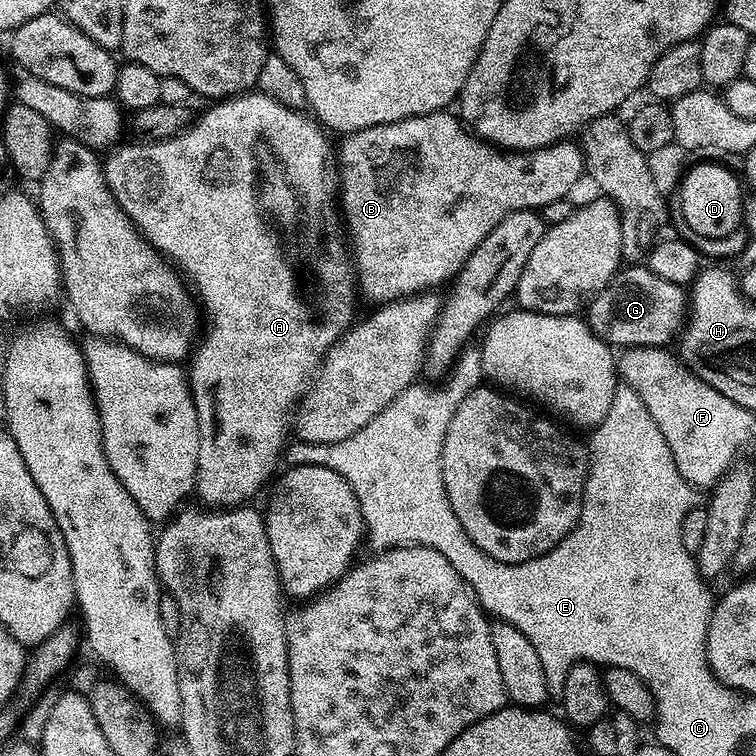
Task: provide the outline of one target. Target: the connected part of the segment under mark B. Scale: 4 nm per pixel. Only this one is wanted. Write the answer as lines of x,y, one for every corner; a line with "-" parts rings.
441,110
439,112
431,112
428,116
411,116
405,120
399,120
393,124
379,124
373,128
363,128
357,132
345,135
344,140
338,144
338,157
343,171
342,181
344,187
344,202
347,204
348,210
348,220
352,223
352,233
348,235
347,239
350,241
350,256
354,261
354,276
358,281
359,291
368,300
373,300
373,305
379,306
381,304
386,304
390,300
403,300
405,296
415,296
419,293
426,292
435,289
437,286
435,284
440,284
445,280
445,282
451,281
455,277
456,273
460,271
460,267
470,258
470,254
475,248
486,238
486,234
490,234
490,230
494,230
494,226
498,226
498,222
502,222
502,218
506,218
511,212
518,212
521,210
544,210
547,204
556,204
559,202
563,196
568,196
572,192
572,187
580,180
580,175
583,177
585,175
586,169
584,167
584,154
579,143
568,144
572,142
561,142
559,144
550,144
546,148
536,148
532,152
513,152
511,150
497,150
495,147
489,146
481,142
465,125
462,123
459,115
453,114
451,116
451,111

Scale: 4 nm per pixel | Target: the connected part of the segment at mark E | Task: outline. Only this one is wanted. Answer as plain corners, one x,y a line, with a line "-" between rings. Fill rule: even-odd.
465,347
464,351
457,356
456,363
448,369
446,375
441,379
444,380
441,384
432,385
423,384
423,382
412,384
406,390
402,390
402,394
398,394
398,398
394,398
394,402
390,402
390,406
386,406
370,422
366,422
366,426
362,430
350,434
350,438
346,438
337,444
289,443
284,449
283,463
288,466
317,464
342,474
342,478
346,478
346,482
358,498
360,513
364,515
366,536
367,539
372,539
373,549
383,550
385,548
399,548
409,544
420,544
423,548
438,550
438,554
442,554
442,558
446,558
446,562
450,562
450,566
454,566
454,570
458,570
461,578
468,583
470,590
476,596
476,600
480,603
480,607
484,609
489,617
495,618
497,621
503,621
505,624
512,624
534,644
534,649
537,650
538,656
542,660
549,697
556,698
557,696
557,698
560,698
564,696
566,674
571,670
573,664
587,662
593,666
601,666
600,664
608,666
613,663
612,652
614,655
620,656
619,668
630,670
634,674
638,674
638,678
643,680
652,680
652,684
656,684
656,688
660,688
660,692
668,692
668,688
664,688
664,684
680,684
680,680
672,680
672,672
680,672
680,668
688,668
688,676
696,676
696,680
708,680
708,676
704,676
704,661
708,659
708,623
712,617
714,596
708,593
707,587
709,585
696,566
695,555
688,552
686,546
682,546
682,530
680,529
682,518
686,518
686,514
691,508
697,507
696,495
698,495
698,492
693,485
686,482
686,478
682,478
682,474
670,454
670,446
666,446
666,438
662,438
662,430
658,430
654,418
650,418
650,410
646,410
642,398
638,398
638,394
629,384
621,383
617,387
616,397
610,406
610,414
606,414
603,422
591,433
592,444
590,440
588,481
584,484
584,501
582,502
582,510
576,527
570,530
570,534
566,534
566,538
562,538
562,542
558,542
558,546
554,546
546,554
521,564
503,564
494,558
490,558
490,554
486,554
478,546
474,546
474,542
466,534
466,530
462,530
462,522
458,522
458,518
448,501
448,495
444,489
444,479
442,478
442,466
440,465
442,462
442,446
446,438
446,430
450,426
450,418
454,418
459,404
474,389
481,387
484,379
485,374
482,370
479,347
-
369,434
375,434
377,440
384,443
385,448
390,450
386,458
389,462
395,464
392,468
392,480
388,480
388,488
384,488
384,480
380,480
380,472
376,468
375,459
368,456

